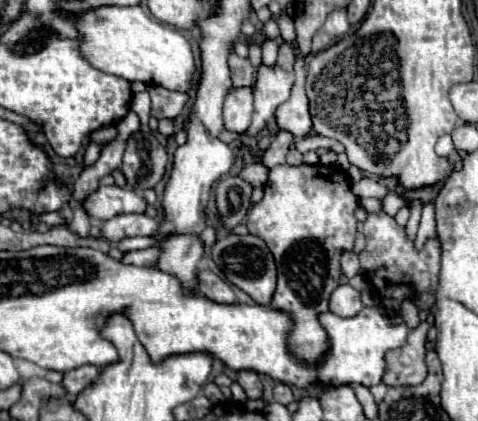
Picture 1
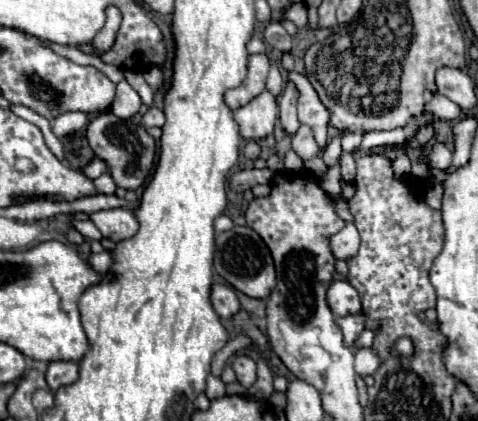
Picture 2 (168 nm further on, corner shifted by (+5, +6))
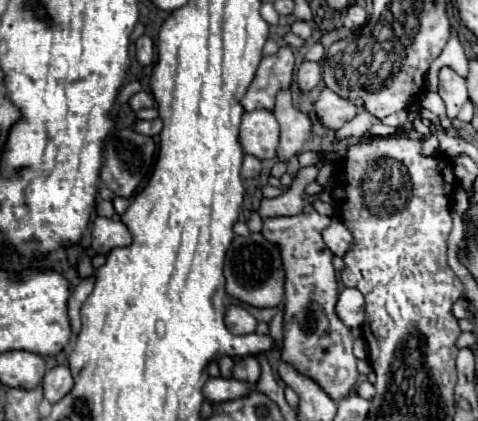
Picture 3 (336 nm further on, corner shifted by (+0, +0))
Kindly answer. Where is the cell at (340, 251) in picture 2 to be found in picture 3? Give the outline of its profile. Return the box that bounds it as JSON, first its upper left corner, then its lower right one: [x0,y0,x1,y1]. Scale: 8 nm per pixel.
[321,220,353,256]

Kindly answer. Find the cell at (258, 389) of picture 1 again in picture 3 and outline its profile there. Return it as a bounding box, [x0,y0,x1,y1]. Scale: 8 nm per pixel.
[231,356,261,382]

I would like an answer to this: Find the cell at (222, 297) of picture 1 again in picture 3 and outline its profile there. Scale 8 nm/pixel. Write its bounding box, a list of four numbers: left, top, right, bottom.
[225,306,257,334]

